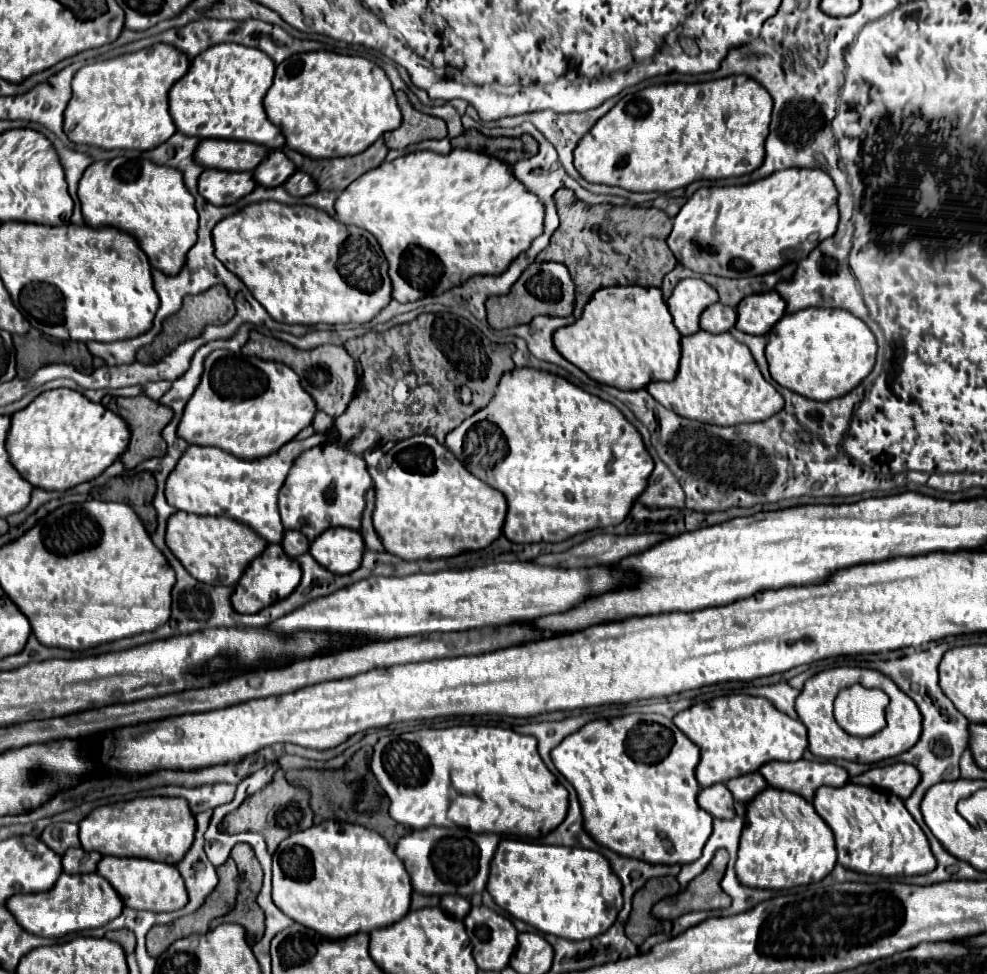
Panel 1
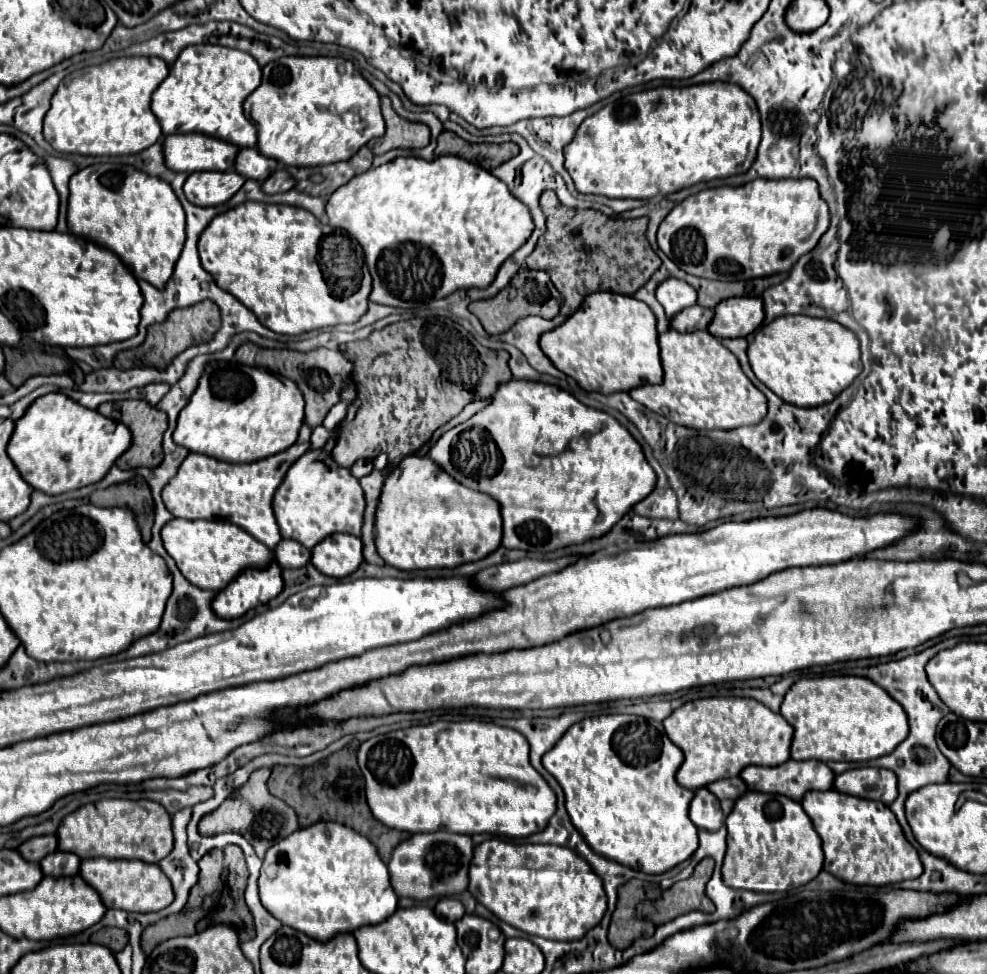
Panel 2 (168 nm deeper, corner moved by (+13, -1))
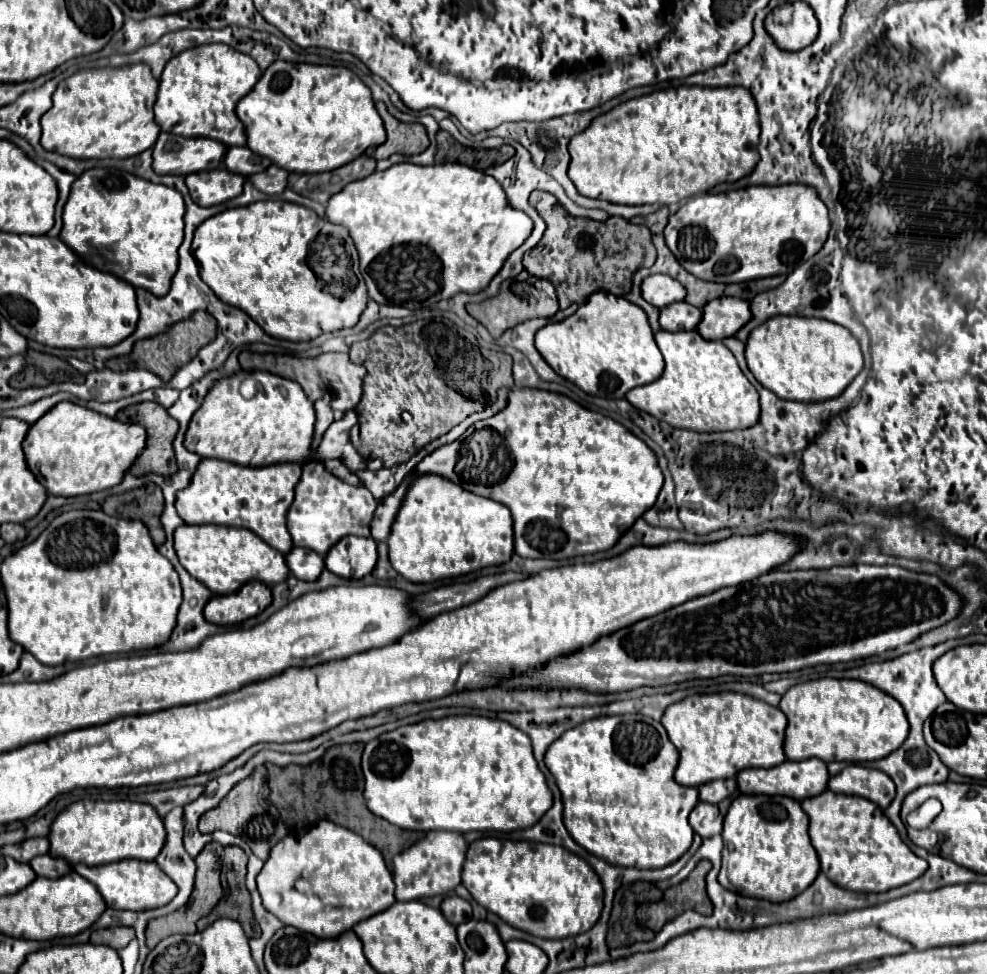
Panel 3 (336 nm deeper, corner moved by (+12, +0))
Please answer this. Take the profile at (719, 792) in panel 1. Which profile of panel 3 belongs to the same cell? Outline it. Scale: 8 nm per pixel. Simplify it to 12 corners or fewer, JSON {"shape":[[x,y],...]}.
{"shape":[[699,802],[689,824],[701,838],[721,834],[723,816],[715,804]]}

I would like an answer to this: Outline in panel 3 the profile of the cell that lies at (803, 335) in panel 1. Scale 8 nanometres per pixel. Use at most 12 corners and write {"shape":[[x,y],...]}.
{"shape":[[773,316],[745,348],[783,400],[837,398],[861,372],[839,324]]}

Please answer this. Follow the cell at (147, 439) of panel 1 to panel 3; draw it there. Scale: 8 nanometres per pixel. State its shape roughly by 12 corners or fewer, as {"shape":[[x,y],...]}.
{"shape":[[157,402],[127,406],[129,422],[147,430],[147,446],[129,472],[177,472],[171,442],[179,422]]}

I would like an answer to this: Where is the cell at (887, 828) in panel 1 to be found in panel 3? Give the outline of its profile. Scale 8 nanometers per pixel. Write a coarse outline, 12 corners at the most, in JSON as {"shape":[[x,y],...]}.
{"shape":[[805,798],[821,870],[853,892],[913,882],[927,862],[867,798]]}

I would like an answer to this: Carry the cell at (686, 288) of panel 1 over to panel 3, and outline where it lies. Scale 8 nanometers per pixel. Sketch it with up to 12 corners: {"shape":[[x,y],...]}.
{"shape":[[671,276],[643,280],[641,294],[649,304],[665,308],[683,302],[687,290]]}

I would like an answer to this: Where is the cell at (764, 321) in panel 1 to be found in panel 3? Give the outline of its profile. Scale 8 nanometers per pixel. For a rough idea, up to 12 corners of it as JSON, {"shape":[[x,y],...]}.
{"shape":[[717,298],[697,326],[709,340],[735,336],[751,318],[749,302]]}

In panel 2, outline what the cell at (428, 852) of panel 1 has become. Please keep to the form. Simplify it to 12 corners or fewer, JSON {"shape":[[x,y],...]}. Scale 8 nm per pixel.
{"shape":[[416,833],[388,863],[398,897],[468,887],[472,839]]}

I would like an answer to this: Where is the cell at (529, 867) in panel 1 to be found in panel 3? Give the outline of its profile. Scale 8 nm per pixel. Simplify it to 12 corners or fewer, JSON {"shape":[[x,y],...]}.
{"shape":[[481,838],[463,886],[513,928],[589,930],[603,886],[563,846]]}

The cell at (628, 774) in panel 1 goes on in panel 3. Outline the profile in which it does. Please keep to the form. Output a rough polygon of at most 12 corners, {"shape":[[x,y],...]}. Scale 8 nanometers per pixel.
{"shape":[[601,716],[545,752],[563,822],[621,868],[693,842],[661,722]]}

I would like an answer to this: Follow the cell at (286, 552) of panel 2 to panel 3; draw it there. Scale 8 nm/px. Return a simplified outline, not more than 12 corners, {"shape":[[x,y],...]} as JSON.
{"shape":[[291,548],[285,562],[291,574],[313,580],[325,568],[309,548]]}

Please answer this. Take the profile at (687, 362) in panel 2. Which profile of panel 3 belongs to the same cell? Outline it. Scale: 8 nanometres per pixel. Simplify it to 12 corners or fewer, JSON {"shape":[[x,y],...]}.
{"shape":[[697,330],[655,334],[659,380],[627,392],[697,432],[749,428],[759,394]]}

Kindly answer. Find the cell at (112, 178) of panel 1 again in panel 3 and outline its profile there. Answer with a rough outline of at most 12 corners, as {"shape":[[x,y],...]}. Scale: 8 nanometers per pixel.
{"shape":[[125,170],[71,186],[59,238],[165,296],[185,202]]}

